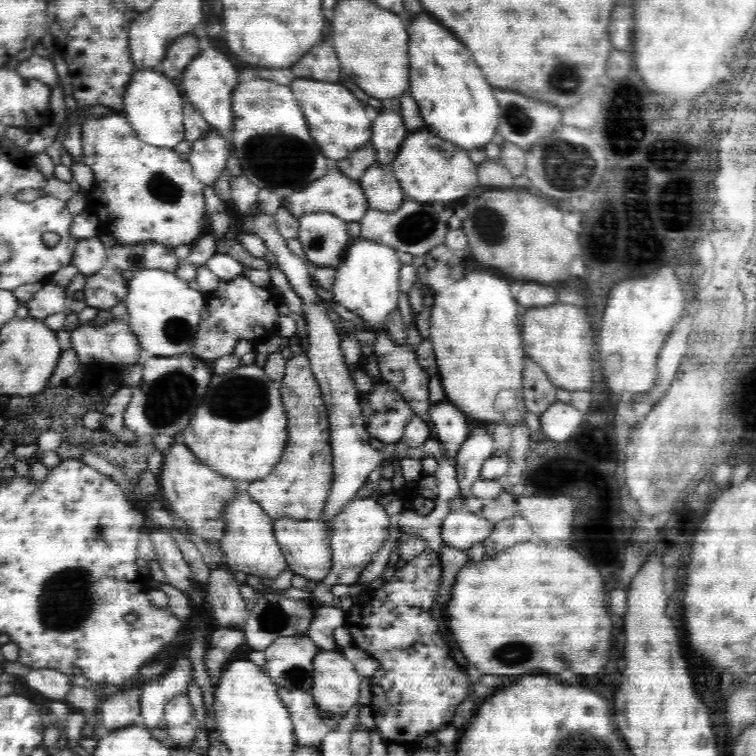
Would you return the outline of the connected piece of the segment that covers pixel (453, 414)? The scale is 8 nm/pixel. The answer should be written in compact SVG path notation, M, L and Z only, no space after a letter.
M448 398L432 404L428 414L429 423L436 428L439 442L454 456L471 432L472 425L468 418Z

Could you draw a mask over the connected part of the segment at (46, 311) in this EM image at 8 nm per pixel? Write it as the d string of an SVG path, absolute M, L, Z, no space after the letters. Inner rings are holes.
M46 281L43 287L27 302L29 316L45 319L50 314L58 314L67 309L66 288Z

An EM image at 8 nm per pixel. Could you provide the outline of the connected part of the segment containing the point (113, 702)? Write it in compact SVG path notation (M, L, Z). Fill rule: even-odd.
M140 687L113 690L107 695L99 710L101 728L95 732L97 736L134 723L140 724L140 690Z

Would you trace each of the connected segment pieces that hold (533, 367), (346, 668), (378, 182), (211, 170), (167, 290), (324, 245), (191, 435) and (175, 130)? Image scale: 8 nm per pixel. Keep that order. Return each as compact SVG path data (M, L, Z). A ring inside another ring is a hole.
M526 356L522 371L521 398L525 408L540 416L550 408L556 399L556 389L545 373L545 370L536 361Z
M334 651L318 652L314 657L313 667L313 686L310 692L316 708L319 708L323 716L328 715L340 722L350 709L359 706L357 700L360 696L360 675L350 659Z
M374 164L366 170L359 182L370 209L394 212L405 199L404 191L392 175L389 166Z
M213 128L210 134L192 142L187 164L193 169L194 176L204 185L212 186L222 171L226 171L229 141Z
M140 270L128 281L128 292L124 297L124 304L128 310L127 323L130 330L138 337L140 346L152 356L174 356L181 354L194 355L195 338L200 326L200 314L206 309L207 295L190 288L172 271Z
M330 211L306 213L298 217L298 222L299 233L297 238L303 246L307 262L310 262L314 268L335 267L344 257L350 245L350 235L348 235L348 230L346 229L348 224L335 214L330 213Z
M255 362L224 375L214 374L210 392L198 405L186 433L174 436L204 465L234 481L264 479L276 468L288 442L287 416L281 399L281 381L272 380Z
M150 68L136 69L126 87L122 112L142 142L173 149L185 139L183 115L185 102L182 97L181 90L162 72L158 74L158 71Z

